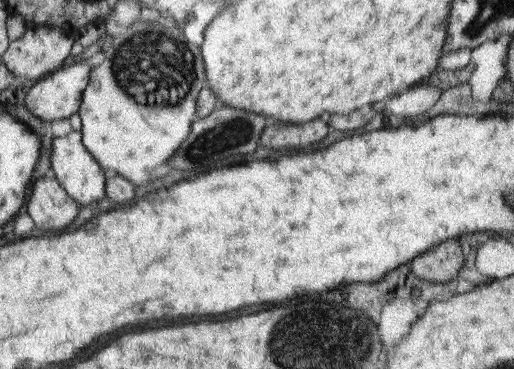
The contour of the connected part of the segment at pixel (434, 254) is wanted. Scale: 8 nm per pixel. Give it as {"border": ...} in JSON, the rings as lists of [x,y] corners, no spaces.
{"border":[[[459,239],[445,240],[411,262],[411,272],[417,281],[428,286],[431,283],[445,284],[455,280],[464,263]]]}

